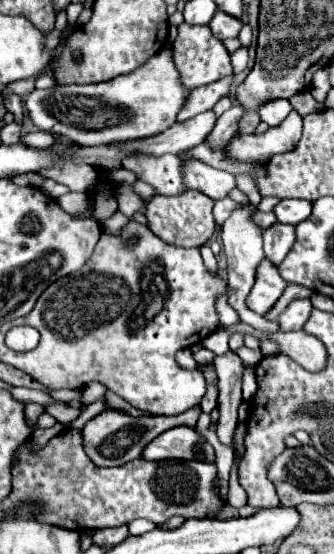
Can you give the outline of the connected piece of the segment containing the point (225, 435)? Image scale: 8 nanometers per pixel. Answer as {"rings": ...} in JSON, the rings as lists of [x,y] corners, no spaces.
{"rings":[[[235,351],[215,357],[213,361],[219,377],[219,423],[217,435],[221,443],[231,445],[233,431],[237,427],[237,407],[241,405],[241,381],[243,381],[243,361]]]}

